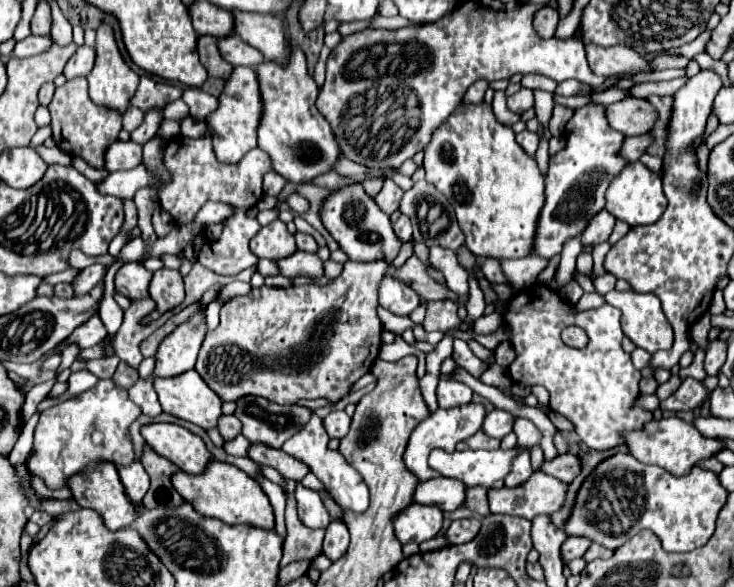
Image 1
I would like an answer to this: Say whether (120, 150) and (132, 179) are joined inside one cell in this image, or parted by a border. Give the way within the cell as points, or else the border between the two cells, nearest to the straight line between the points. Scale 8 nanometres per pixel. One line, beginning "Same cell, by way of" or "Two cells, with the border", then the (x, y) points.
Two cells, with the border (110, 172), (132, 170), (134, 167), (140, 166), (142, 163)

